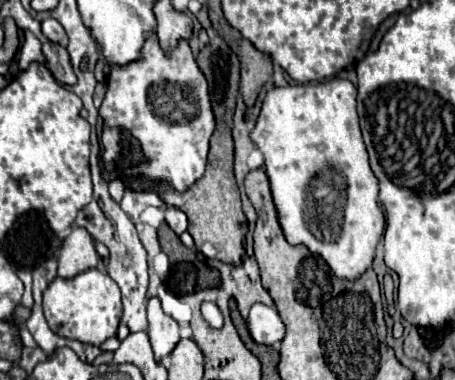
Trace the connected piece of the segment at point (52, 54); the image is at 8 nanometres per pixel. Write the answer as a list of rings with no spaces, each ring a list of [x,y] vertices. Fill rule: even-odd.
[[[44,42],[42,44],[42,52],[46,56],[46,62],[48,62],[48,68],[52,70],[54,78],[60,82],[60,84],[76,84],[76,74],[72,70],[72,64],[70,64],[70,56],[66,52],[64,46],[60,44],[54,44],[54,42]]]

